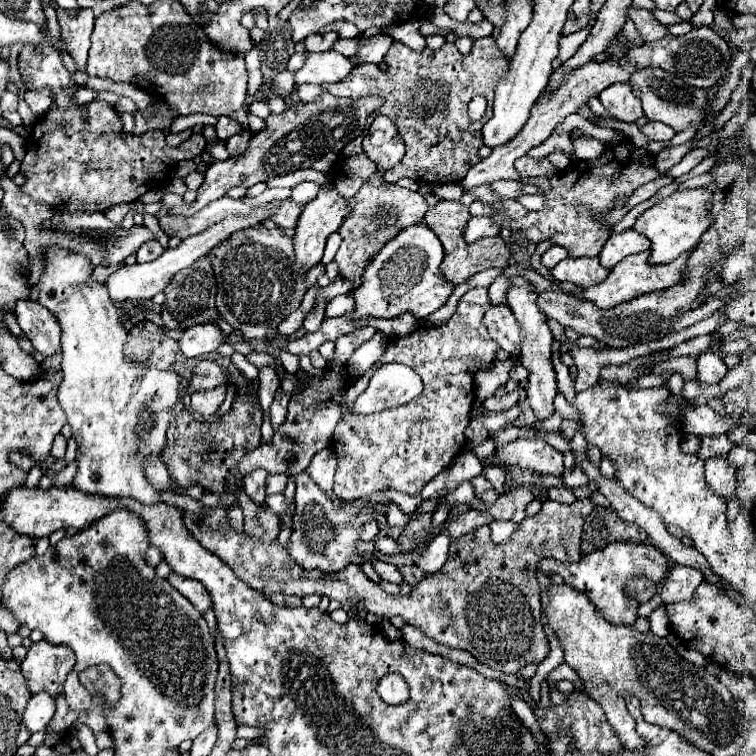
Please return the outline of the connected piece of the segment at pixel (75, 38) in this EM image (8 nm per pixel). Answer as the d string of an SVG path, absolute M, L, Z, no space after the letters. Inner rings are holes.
M58 8L58 22L62 26L62 40L66 42L66 48L70 56L76 62L76 68L80 72L86 72L88 62L88 50L90 50L90 34L94 28L94 14L92 10L78 10L76 18L70 18L66 10Z

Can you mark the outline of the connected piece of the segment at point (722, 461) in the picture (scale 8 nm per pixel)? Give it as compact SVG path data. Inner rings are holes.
M714 456L706 460L706 480L718 496L724 496L726 500L734 496L734 476L736 468L726 456Z

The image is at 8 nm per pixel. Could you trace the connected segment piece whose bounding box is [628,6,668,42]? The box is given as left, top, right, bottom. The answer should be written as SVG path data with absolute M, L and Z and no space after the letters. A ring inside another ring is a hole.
M630 6L630 8L628 8L628 18L636 24L636 30L638 30L642 42L652 42L652 40L658 40L658 38L662 38L662 36L668 34L668 32L666 32L666 26L660 24L660 22L652 16L652 12L648 12L648 10L644 10L644 8L640 10L640 8Z

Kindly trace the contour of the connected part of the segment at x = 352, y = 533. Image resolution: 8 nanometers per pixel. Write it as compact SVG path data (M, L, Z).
M300 472L296 478L296 514L292 518L294 532L290 536L290 556L298 560L304 568L314 568L322 572L338 572L346 564L356 560L356 542L360 542L358 534L362 526L374 520L374 506L344 506L340 510L334 508L334 502L320 490L320 486L310 478L308 472Z

